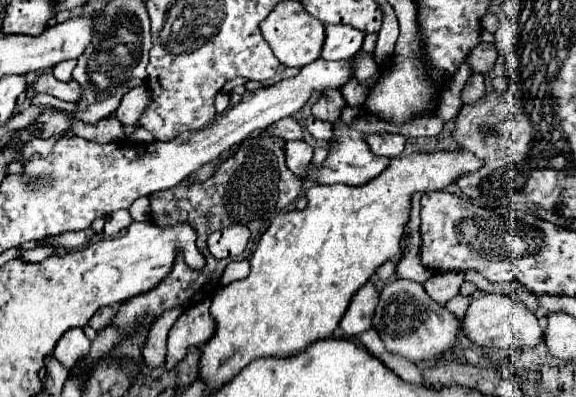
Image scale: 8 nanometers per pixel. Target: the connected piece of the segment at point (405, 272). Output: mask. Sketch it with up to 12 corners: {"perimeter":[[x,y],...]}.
{"perimeter":[[420,196],[414,198],[408,240],[396,270],[422,284],[434,272],[420,264]]}

